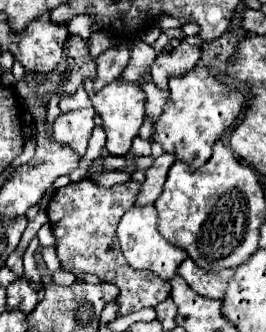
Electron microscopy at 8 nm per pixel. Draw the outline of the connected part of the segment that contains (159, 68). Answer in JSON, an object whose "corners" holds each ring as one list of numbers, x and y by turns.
{"corners":[[162,34,152,48,158,52,154,64,152,64,152,82,162,88,168,90,168,80,170,76,182,76,184,72,188,72,188,68,194,68,198,58,200,58,200,46,192,46,186,40,180,42,180,46,174,52,164,52,164,46,168,44,168,36]]}

